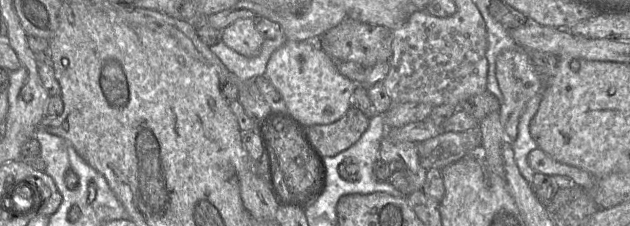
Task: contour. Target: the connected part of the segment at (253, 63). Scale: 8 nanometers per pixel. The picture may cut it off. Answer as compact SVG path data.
M285 37L265 39L257 56L246 57L229 48L223 41L210 46L226 68L236 74L241 80L254 79L264 75L271 55L286 41Z

